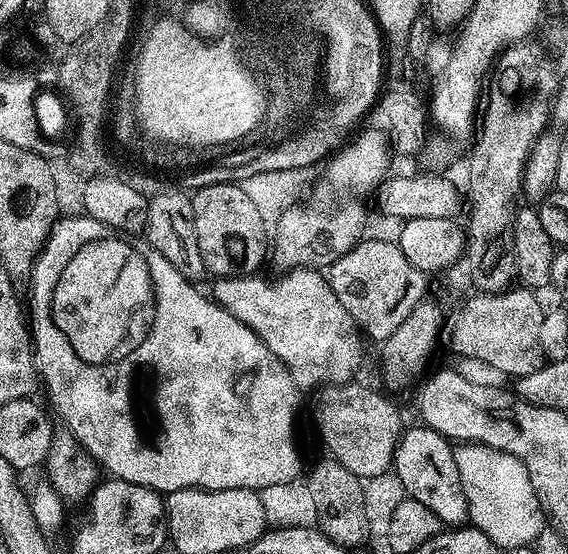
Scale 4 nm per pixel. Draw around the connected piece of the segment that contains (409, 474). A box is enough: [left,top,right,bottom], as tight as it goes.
[393,425,470,529]

